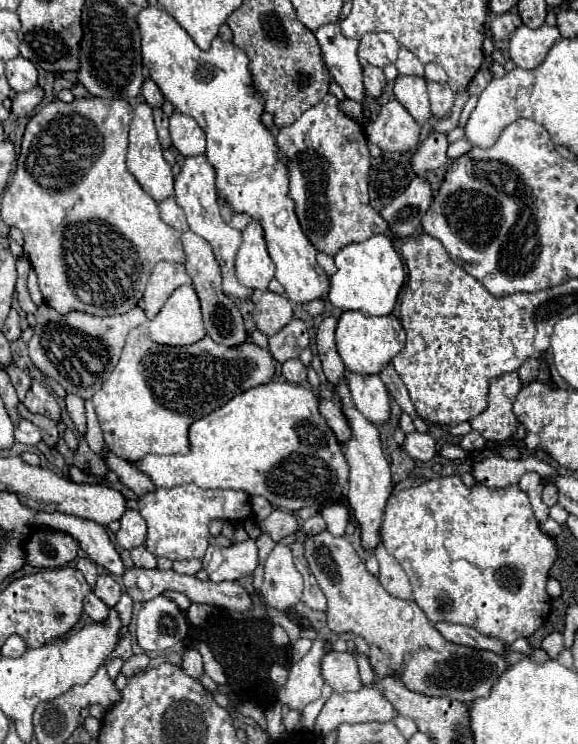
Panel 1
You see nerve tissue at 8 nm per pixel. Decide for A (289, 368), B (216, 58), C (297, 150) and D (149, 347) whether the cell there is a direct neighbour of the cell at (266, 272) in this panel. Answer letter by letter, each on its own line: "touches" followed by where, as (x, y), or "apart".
A: apart
B: touches (265, 245)
C: apart
D: apart

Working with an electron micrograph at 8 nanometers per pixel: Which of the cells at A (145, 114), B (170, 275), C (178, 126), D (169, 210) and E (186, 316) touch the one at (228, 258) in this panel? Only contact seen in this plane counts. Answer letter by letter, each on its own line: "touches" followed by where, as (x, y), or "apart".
A: touches (173, 186)
B: apart
C: touches (194, 155)
D: touches (183, 212)
E: apart

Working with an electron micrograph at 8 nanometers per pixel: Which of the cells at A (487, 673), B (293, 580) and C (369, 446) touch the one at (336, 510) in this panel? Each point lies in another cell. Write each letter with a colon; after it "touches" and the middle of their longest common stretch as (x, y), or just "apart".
A: touches (334, 535)
B: apart
C: touches (349, 509)

